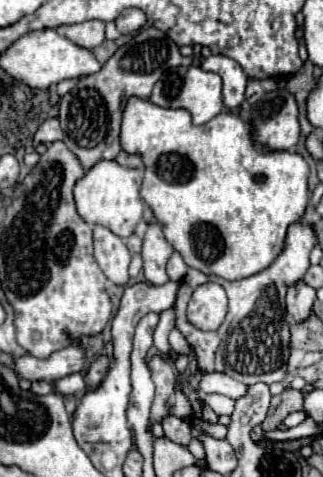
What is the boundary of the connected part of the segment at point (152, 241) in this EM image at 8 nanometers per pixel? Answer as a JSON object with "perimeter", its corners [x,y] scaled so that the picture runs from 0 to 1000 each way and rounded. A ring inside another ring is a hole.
{"perimeter":[[[492,470],[455,474],[455,486],[443,495],[437,532],[443,532],[443,570],[449,570],[449,583],[461,595],[505,600],[511,591],[523,591],[511,558],[517,558],[529,528],[536,528],[536,520],[511,503],[498,474]]]}

